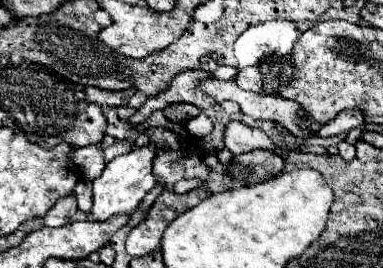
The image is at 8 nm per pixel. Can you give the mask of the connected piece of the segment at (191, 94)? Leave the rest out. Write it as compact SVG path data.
M187 71L175 75L173 81L171 81L171 85L169 85L163 93L157 93L155 97L149 97L149 99L129 117L129 123L131 123L131 125L139 125L139 123L147 121L153 111L165 109L165 107L171 105L171 103L191 103L191 105L197 105L199 109L205 109L205 107L215 105L215 99L203 95L203 93L197 89L197 83L203 81L203 79L209 79L209 73L207 73L207 71L201 71L199 75L187 73Z

